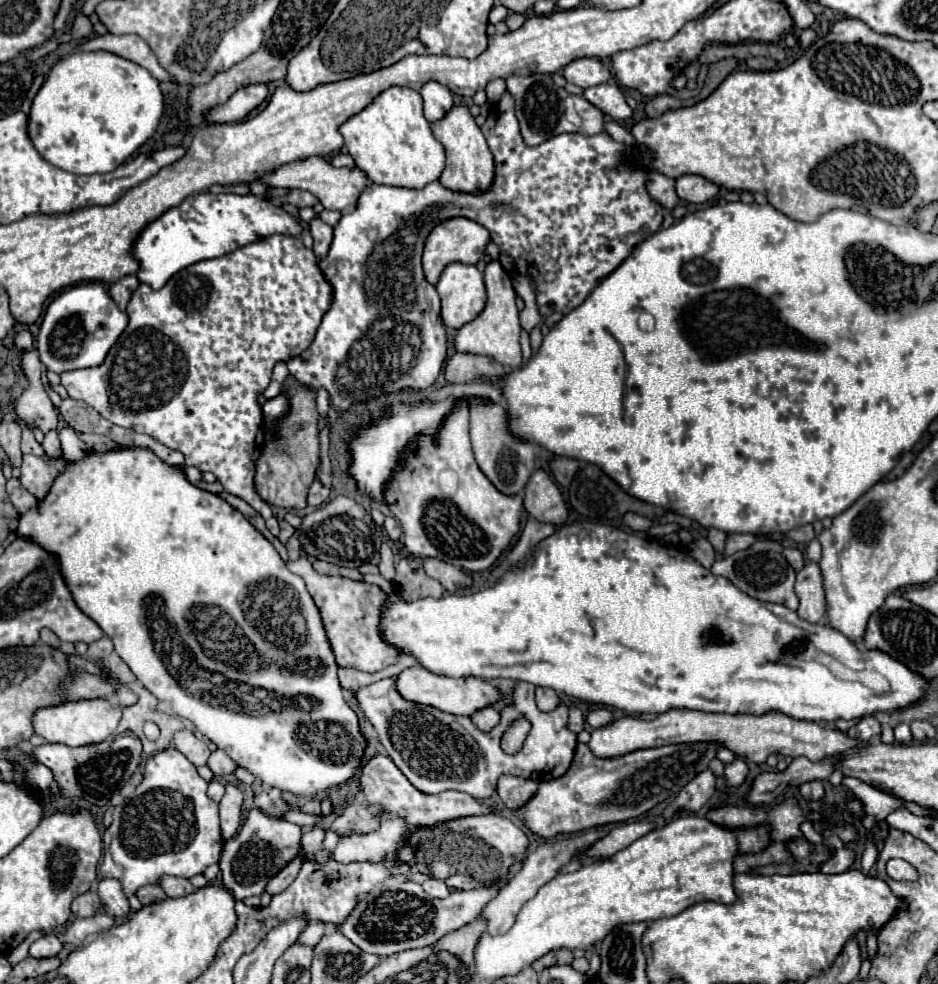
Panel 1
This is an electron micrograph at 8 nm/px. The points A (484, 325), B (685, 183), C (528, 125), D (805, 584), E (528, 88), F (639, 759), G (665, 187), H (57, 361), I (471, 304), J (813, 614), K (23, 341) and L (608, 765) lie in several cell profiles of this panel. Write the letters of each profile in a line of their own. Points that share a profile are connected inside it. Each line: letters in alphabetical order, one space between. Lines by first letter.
A
B
C E
D J
F L
G
H
I
K

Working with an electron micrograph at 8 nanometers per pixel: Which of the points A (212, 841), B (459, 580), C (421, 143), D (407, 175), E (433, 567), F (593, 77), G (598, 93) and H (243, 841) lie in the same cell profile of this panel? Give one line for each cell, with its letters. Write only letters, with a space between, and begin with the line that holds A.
A
B E
C D
F
G
H

